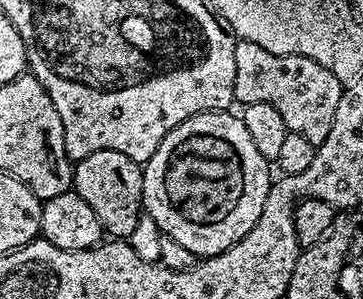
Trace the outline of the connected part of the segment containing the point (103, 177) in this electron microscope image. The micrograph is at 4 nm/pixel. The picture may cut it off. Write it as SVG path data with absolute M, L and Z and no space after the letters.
M95 151L73 167L73 189L95 211L102 230L110 238L127 239L135 231L143 212L143 169L138 162L119 155L119 151Z

